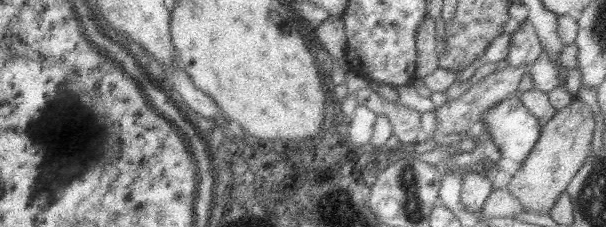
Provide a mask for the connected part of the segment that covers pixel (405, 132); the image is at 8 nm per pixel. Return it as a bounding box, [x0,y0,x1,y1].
[353,87,422,147]

